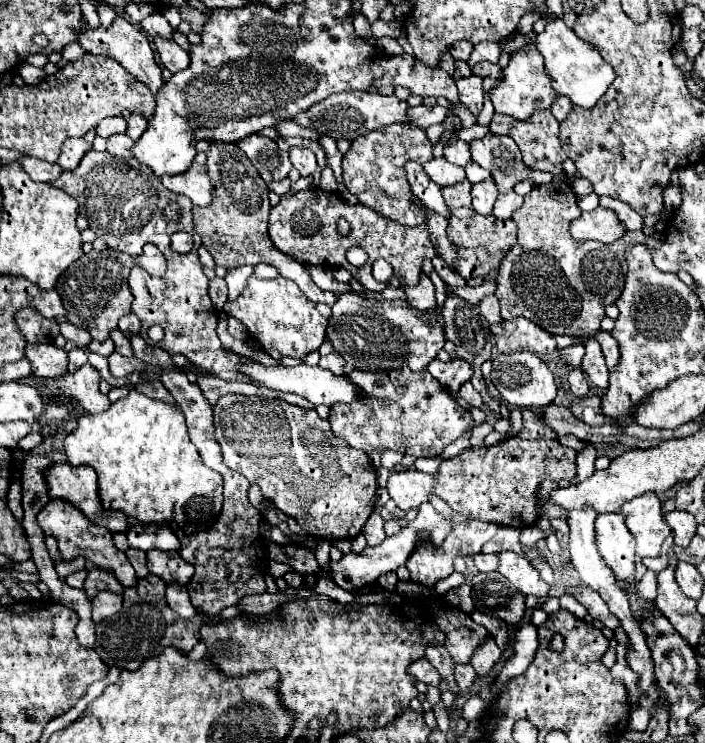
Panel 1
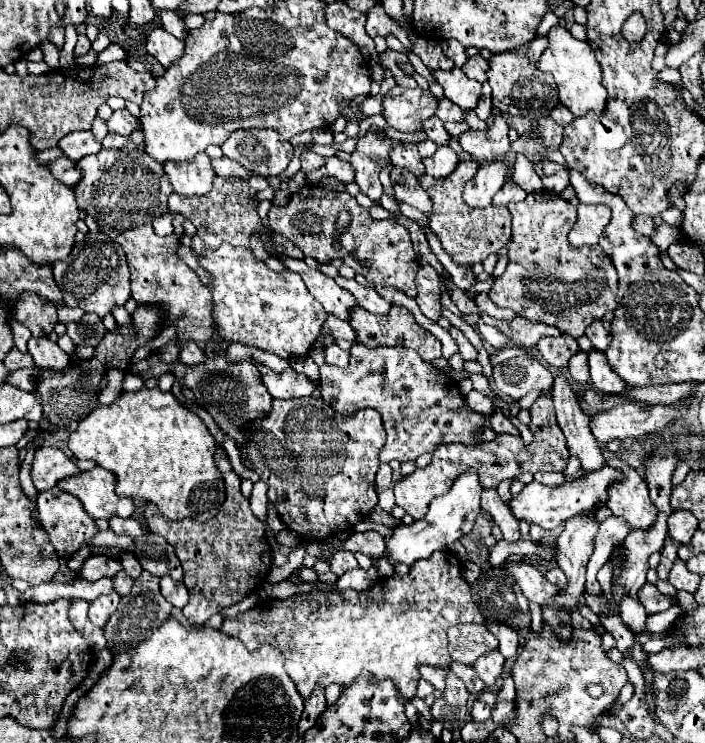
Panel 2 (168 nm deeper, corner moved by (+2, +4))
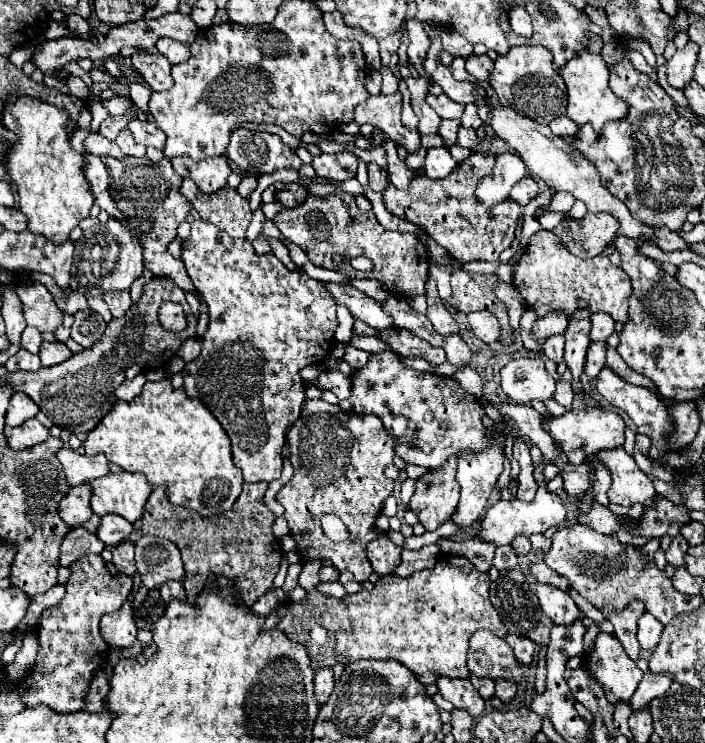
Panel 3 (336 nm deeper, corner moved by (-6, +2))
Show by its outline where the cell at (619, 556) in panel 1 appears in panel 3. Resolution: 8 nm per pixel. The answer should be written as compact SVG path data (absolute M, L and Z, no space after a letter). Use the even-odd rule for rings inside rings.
M644 613L640 617L640 621L638 621L638 641L640 641L640 647L644 651L652 651L658 645L662 629L664 629L664 625L660 621L656 621L652 615Z

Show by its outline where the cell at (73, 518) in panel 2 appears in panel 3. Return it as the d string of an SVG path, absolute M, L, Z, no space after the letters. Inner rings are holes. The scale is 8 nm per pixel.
M82 483L68 491L68 495L60 501L60 517L70 527L80 527L92 517L90 509L90 497L92 497L92 485Z

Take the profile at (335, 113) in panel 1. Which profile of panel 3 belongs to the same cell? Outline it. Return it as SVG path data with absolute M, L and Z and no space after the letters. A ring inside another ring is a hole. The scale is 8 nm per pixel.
M428 95L428 103L442 119L460 119L466 107L464 103L452 103L452 99L448 99L446 95Z

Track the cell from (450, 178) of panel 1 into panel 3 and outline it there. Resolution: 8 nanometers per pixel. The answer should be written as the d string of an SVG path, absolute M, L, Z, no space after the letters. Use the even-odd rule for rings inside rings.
M432 147L426 153L424 161L424 173L430 179L444 179L450 175L450 171L456 167L456 161L452 159L450 151L446 147Z

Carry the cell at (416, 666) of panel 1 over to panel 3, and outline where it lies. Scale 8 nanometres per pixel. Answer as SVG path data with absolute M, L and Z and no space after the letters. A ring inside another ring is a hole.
M438 679L438 689L444 699L448 699L456 709L466 709L474 719L484 713L484 699L478 695L468 679Z

